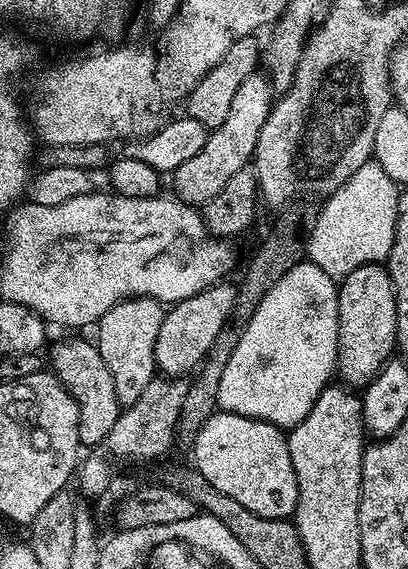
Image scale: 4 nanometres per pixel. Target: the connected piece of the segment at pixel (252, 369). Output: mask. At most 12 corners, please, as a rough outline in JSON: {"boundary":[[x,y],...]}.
{"boundary":[[301,261],[240,332],[216,405],[281,429],[336,371],[337,280]]}

